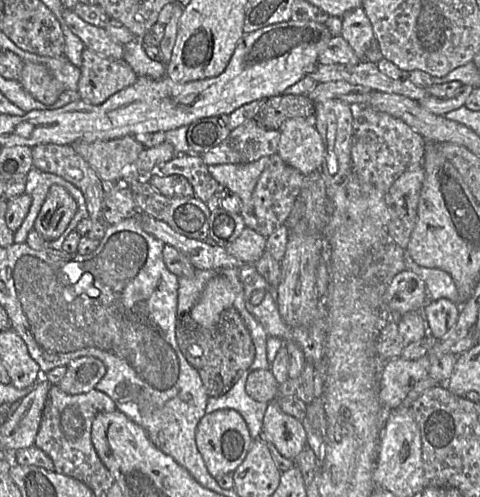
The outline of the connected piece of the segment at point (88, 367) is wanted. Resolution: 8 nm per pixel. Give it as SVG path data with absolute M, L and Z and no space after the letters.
M82 356L66 366L66 374L58 387L70 395L84 394L95 389L106 373L105 365L92 356Z

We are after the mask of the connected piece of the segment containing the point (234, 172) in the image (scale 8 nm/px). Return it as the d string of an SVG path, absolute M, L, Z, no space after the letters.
M265 156L250 163L208 165L208 170L222 188L236 193L245 204L251 199L270 158L271 156Z

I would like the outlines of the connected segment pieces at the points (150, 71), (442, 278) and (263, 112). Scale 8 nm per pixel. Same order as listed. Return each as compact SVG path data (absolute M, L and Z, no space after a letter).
M136 37L124 45L124 60L138 77L159 79L166 75L166 65L159 60L151 59L145 52L142 37Z
M407 254L405 256L406 270L417 274L425 283L428 300L441 298L462 305L453 278L447 272L438 268L423 268L417 265Z
M281 94L268 98L254 120L265 129L279 130L288 119L295 117L311 119L314 114L315 102L307 95Z

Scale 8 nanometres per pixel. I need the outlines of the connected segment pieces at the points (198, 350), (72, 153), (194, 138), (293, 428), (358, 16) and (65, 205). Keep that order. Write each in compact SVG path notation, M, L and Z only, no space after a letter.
M234 308L223 312L218 322L209 327L200 326L190 313L178 316L176 339L184 357L199 373L210 397L227 393L250 368L256 354L250 331Z
M35 145L32 148L32 166L40 171L61 176L76 186L85 198L88 217L102 220L105 183L72 145Z
M228 114L205 117L188 125L186 138L193 154L203 154L223 142L232 128Z
M274 402L268 403L262 433L282 456L290 460L295 460L307 445L307 435L302 421L285 414Z
M358 7L347 13L343 19L340 36L349 44L360 59L375 41L373 28L363 7Z
M52 185L35 220L33 230L45 240L57 239L66 229L77 210L71 194L60 185Z

